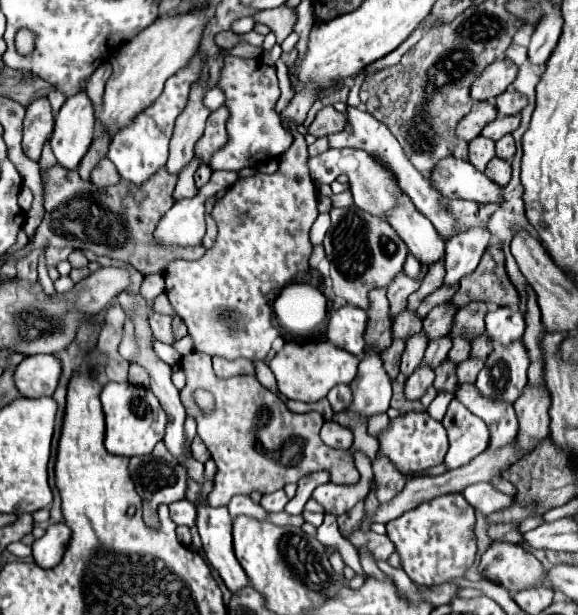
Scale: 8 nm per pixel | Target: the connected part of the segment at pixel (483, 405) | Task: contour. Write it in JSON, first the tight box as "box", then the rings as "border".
{"box":[456,385,518,451],"border":[[[474,385],[458,387],[456,397],[488,425],[490,431],[488,447],[492,451],[508,447],[514,441],[514,435],[518,433],[518,421],[514,415],[514,407],[510,403],[494,403],[492,399],[482,397]]]}

